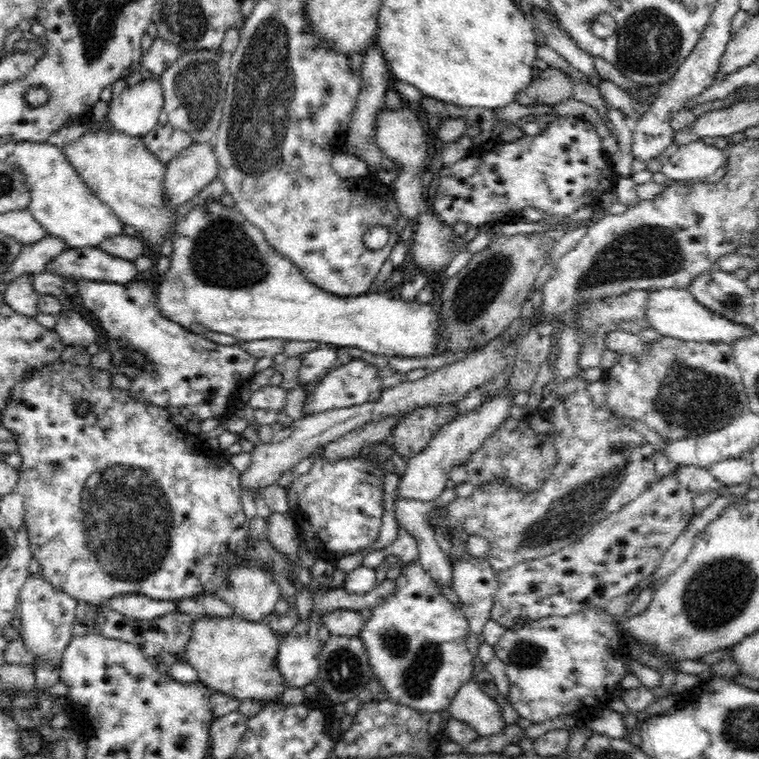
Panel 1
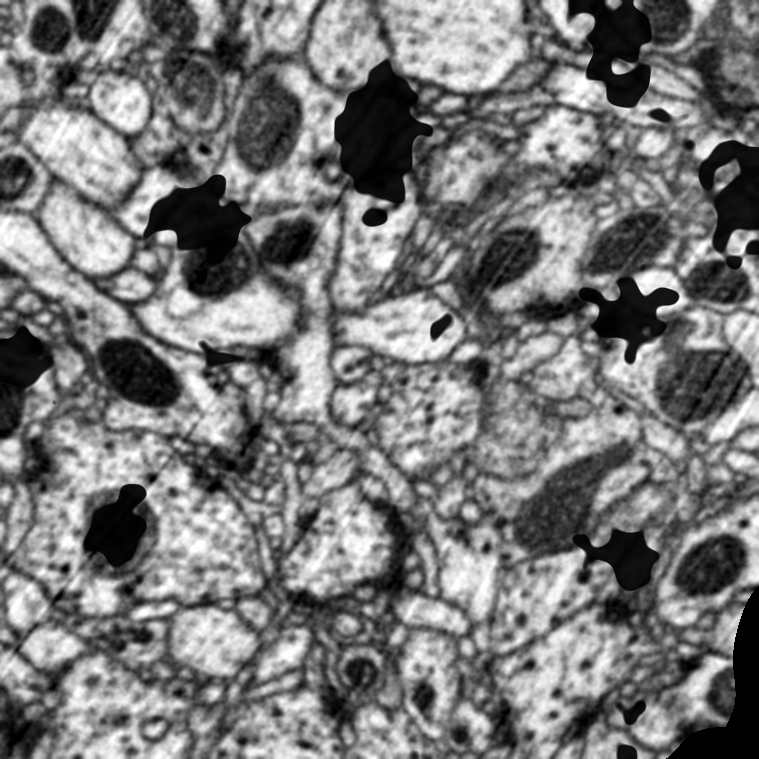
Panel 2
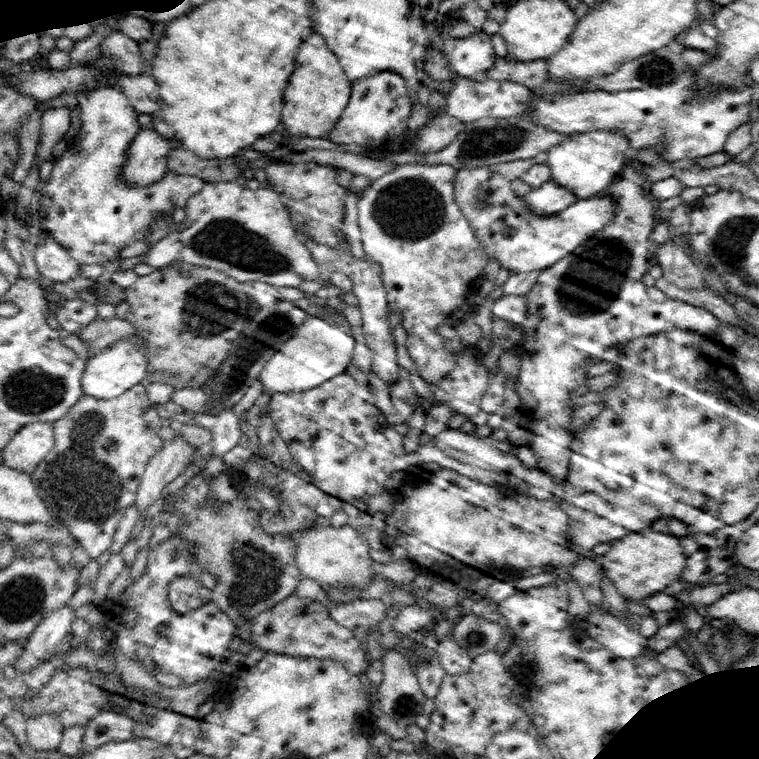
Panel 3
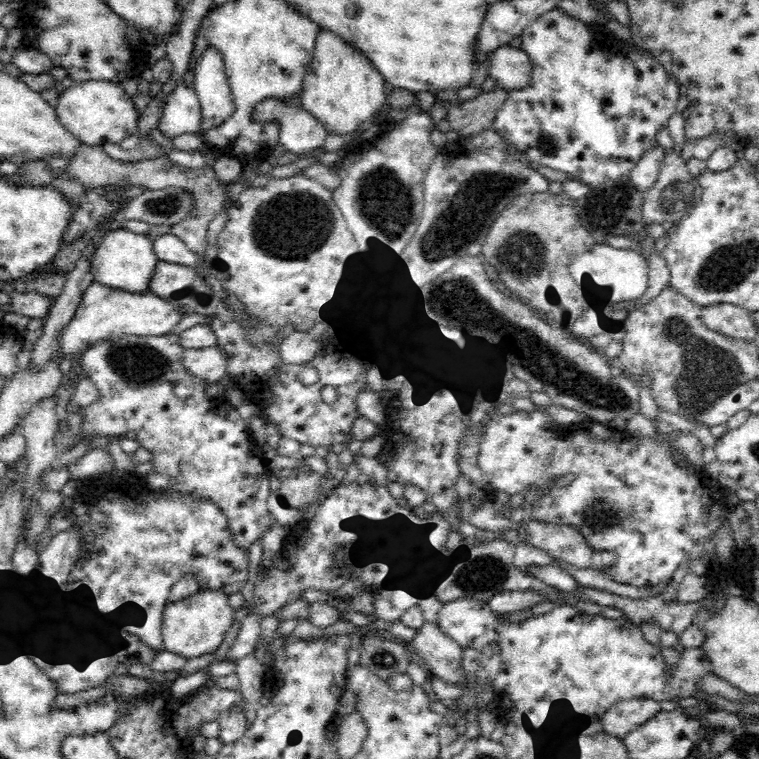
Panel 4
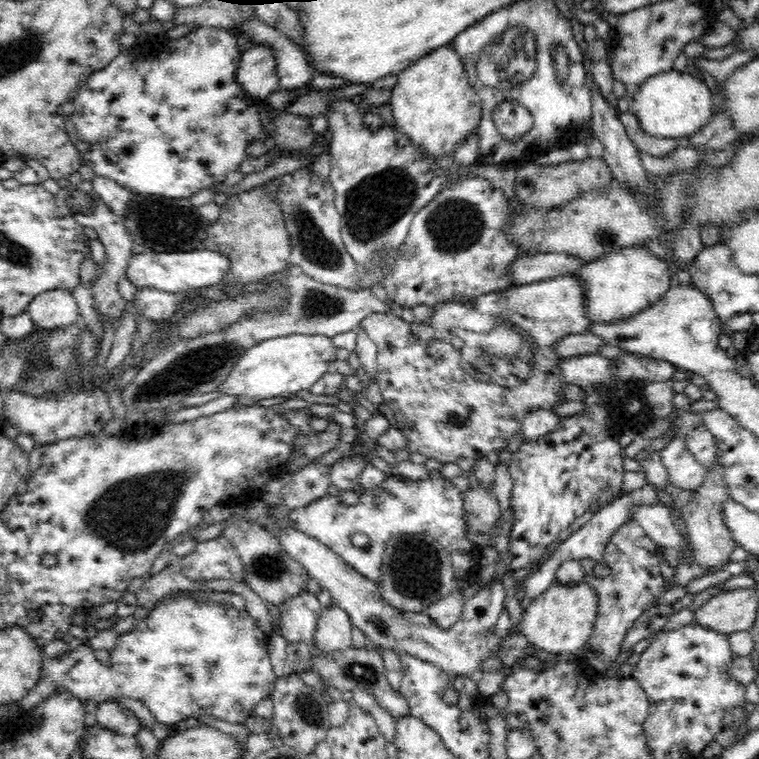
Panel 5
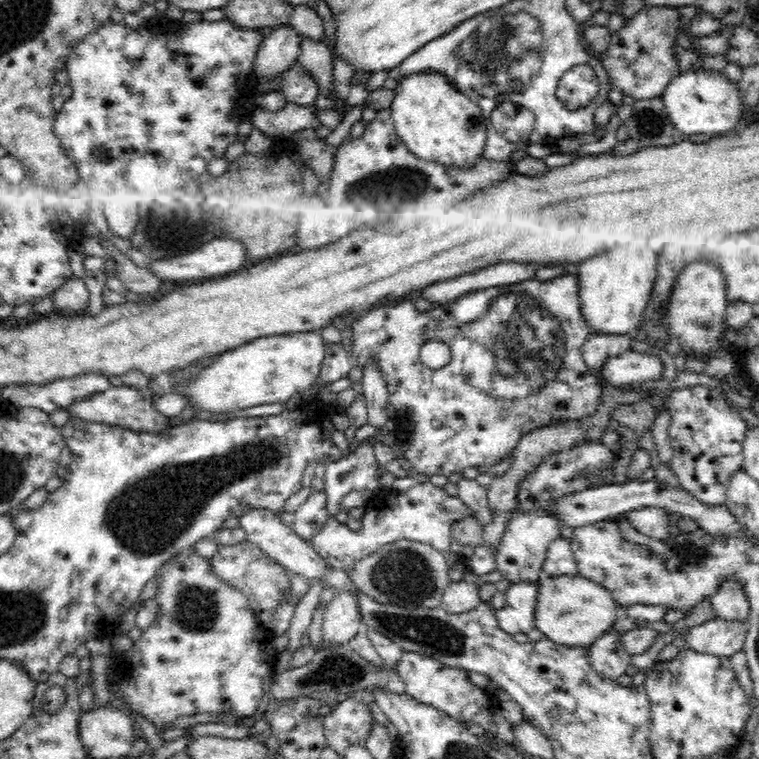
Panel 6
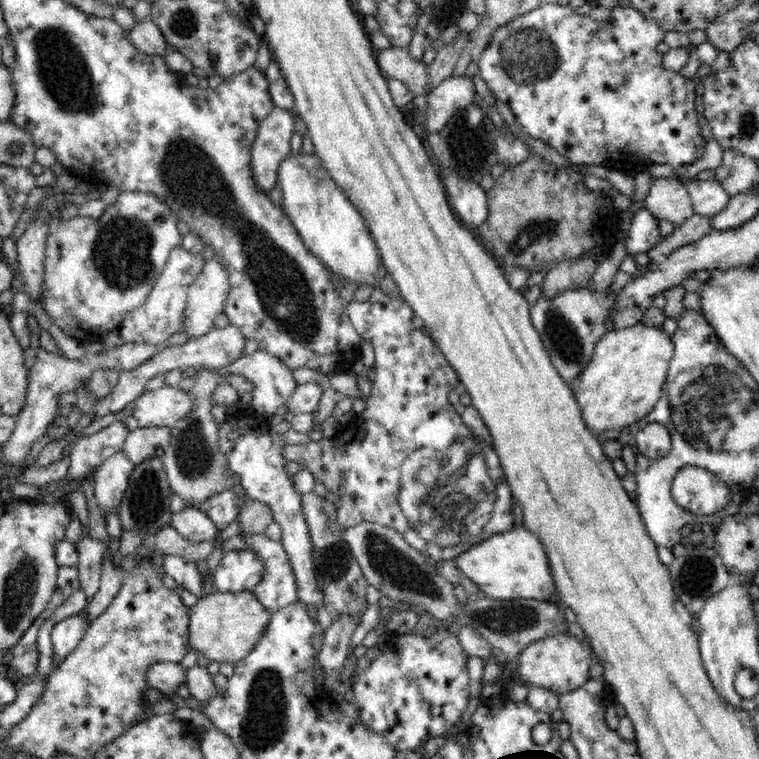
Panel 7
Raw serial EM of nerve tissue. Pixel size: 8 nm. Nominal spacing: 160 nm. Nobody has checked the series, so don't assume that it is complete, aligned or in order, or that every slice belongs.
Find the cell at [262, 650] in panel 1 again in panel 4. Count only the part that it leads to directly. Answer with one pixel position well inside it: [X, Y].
[193, 627]

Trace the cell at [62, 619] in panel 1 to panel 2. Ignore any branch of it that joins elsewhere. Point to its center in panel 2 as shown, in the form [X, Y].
[26, 606]

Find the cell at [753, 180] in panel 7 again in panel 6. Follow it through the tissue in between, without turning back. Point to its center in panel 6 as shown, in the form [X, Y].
[256, 9]

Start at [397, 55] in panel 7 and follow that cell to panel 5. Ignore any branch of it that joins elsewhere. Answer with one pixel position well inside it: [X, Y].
[56, 309]

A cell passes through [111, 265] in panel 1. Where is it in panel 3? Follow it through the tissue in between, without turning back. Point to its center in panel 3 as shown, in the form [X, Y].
[550, 200]

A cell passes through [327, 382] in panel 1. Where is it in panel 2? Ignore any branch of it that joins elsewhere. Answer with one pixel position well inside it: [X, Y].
[350, 404]

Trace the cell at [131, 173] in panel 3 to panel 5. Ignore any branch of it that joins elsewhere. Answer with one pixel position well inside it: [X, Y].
[256, 71]

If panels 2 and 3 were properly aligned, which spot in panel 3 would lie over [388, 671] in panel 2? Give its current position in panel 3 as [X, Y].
[461, 640]

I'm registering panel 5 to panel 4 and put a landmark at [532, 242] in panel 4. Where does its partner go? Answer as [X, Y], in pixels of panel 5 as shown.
[241, 254]

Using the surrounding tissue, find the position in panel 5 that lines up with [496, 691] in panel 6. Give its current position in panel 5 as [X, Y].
[486, 703]

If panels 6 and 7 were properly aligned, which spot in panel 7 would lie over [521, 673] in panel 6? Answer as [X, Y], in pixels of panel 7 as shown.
[134, 596]

